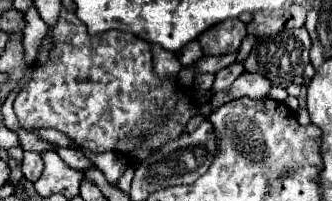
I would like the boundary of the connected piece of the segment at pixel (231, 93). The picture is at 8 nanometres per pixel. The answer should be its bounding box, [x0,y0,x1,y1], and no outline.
[210,71,270,109]

